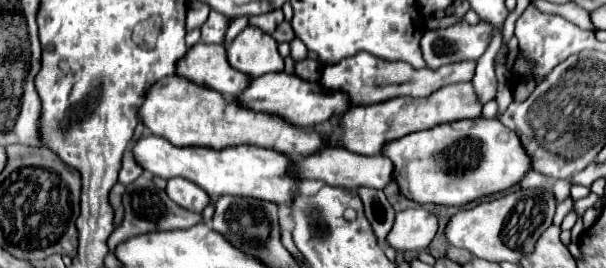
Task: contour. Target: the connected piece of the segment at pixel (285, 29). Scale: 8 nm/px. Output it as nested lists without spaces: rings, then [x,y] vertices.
[[[282,22],[280,28],[276,26],[276,30],[272,32],[272,38],[274,38],[276,42],[290,42],[290,40],[294,38],[294,32],[292,32],[290,22]]]

